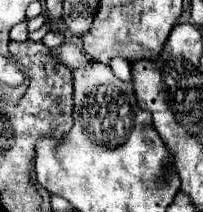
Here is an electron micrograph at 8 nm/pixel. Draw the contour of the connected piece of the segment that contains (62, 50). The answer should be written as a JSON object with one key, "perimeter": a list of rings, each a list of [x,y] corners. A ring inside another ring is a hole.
{"perimeter":[[[63,42],[59,48],[53,48],[53,52],[55,52],[55,56],[63,62],[63,64],[67,64],[71,70],[75,70],[75,68],[81,68],[81,66],[85,66],[87,62],[89,62],[89,58],[73,44],[73,42]]]}

